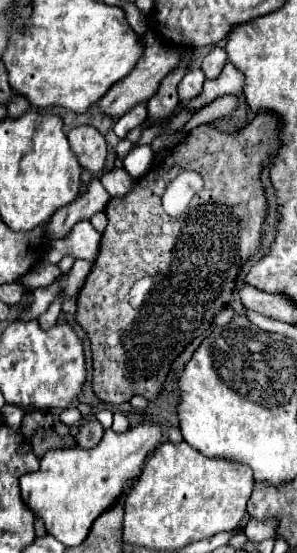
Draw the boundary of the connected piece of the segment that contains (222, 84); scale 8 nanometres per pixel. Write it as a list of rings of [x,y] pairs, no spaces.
[[[228,62],[218,78],[204,82],[204,92],[198,98],[188,100],[188,102],[180,102],[180,106],[202,108],[202,106],[214,102],[216,98],[220,98],[224,94],[238,94],[238,92],[242,92],[244,80],[246,80],[246,76],[232,62]]]

